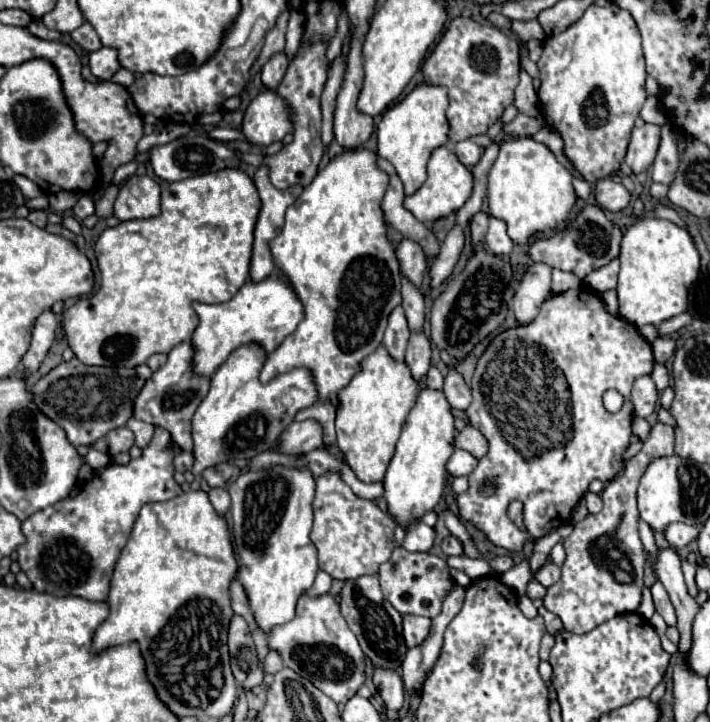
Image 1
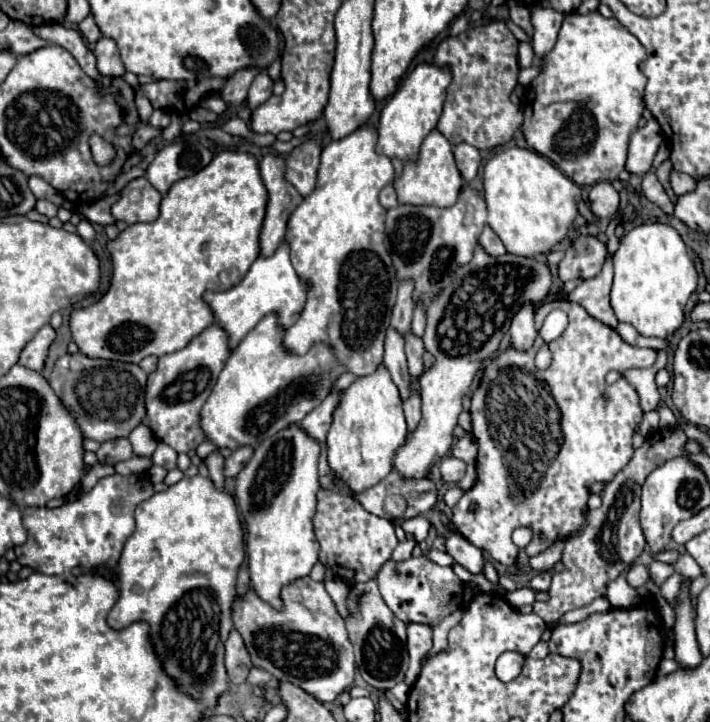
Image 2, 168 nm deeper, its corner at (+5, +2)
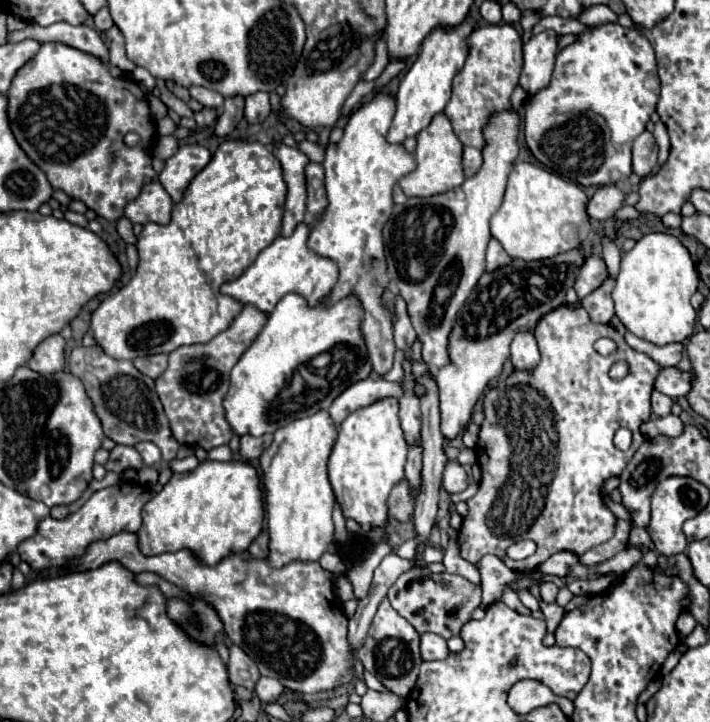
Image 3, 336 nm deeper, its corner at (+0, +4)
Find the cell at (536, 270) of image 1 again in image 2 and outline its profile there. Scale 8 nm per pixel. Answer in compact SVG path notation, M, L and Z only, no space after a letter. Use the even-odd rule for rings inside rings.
M523 305L523 309L511 321L511 329L509 329L511 347L517 351L531 349L537 337L537 329L533 325L533 313L535 313L533 305Z

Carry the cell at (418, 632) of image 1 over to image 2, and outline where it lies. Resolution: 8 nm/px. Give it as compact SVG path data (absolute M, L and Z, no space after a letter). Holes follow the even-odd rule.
M407 625L407 647L409 647L411 663L409 663L409 671L405 675L405 683L407 683L407 687L411 687L417 679L417 675L419 675L423 657L433 647L431 627L427 627L427 625Z

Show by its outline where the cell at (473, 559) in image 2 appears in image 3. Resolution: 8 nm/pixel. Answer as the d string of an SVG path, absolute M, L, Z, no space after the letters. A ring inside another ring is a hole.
M484 555L476 563L482 575L482 607L488 607L500 601L502 589L516 581L516 573L504 565L504 561L496 555Z

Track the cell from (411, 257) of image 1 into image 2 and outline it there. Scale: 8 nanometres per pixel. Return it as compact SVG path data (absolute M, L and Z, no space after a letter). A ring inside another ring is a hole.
M403 281L403 285L399 285L399 293L397 293L397 303L393 307L393 315L391 315L391 327L405 337L407 331L411 329L411 317L413 317L413 301L411 301L411 281Z

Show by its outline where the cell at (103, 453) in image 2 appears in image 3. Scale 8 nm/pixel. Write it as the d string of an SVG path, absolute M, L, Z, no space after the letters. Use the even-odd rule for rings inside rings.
M116 445L110 451L110 459L108 459L108 463L104 467L106 467L106 471L124 473L130 467L132 469L142 469L144 463L142 463L140 453L134 447L130 447L130 445Z

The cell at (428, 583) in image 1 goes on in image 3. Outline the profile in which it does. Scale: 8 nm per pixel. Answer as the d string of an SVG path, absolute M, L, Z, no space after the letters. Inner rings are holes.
M414 565L410 571L402 573L394 587L388 591L388 599L392 607L412 625L418 633L436 633L444 639L458 635L460 627L470 621L470 613L480 605L480 587L464 579L462 575L440 573L434 577L426 567Z

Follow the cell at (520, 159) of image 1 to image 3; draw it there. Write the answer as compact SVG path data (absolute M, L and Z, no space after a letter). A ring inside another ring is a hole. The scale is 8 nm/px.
M516 161L504 193L504 203L490 221L492 237L496 237L510 257L524 261L540 261L558 253L576 249L590 231L586 213L588 197L578 183L564 179L536 163Z

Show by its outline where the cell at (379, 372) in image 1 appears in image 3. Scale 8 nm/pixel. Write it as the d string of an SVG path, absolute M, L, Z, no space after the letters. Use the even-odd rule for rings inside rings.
M378 399L368 407L352 411L338 427L338 437L328 459L328 479L342 505L344 517L360 523L362 529L372 525L386 527L386 497L404 477L408 445L398 417L398 399Z

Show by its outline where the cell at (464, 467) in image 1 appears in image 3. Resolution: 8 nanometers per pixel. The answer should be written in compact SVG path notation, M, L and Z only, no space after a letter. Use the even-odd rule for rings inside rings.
M450 461L444 469L444 481L442 481L442 487L448 491L448 493L460 493L468 487L468 473L466 469L456 463L456 461Z

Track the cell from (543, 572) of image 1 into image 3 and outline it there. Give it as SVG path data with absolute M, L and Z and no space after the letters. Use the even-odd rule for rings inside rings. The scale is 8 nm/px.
M550 581L540 583L540 597L542 597L546 603L554 603L556 593L558 593L558 587L556 587L554 583L550 583Z

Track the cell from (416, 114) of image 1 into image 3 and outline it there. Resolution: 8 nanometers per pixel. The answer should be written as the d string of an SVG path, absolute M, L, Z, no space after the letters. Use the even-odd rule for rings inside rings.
M468 17L464 23L446 31L444 27L434 29L422 43L422 51L414 65L400 81L400 89L396 93L396 115L388 131L388 143L404 143L408 137L416 137L434 115L442 113L452 95L452 79L464 67L466 61L466 37L474 31L474 23Z

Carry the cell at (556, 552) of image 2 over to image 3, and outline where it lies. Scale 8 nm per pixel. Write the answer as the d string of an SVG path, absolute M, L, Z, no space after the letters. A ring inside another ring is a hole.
M560 551L554 553L550 559L546 559L544 563L538 565L538 573L542 575L558 575L558 577L566 577L566 571L570 565L578 563L578 555L570 553L570 551Z

